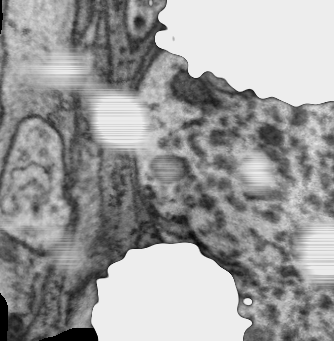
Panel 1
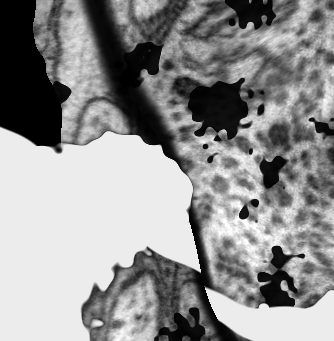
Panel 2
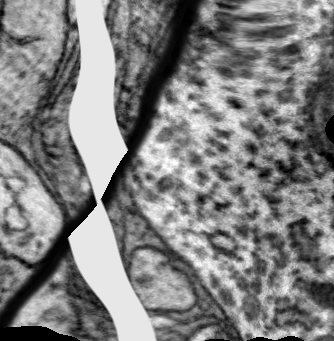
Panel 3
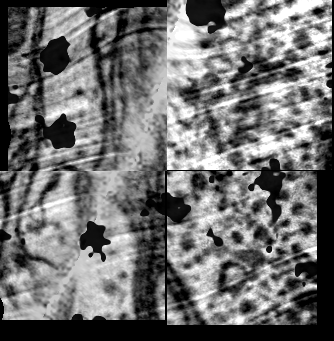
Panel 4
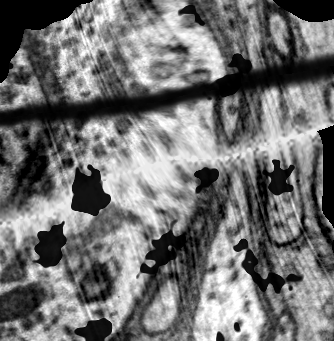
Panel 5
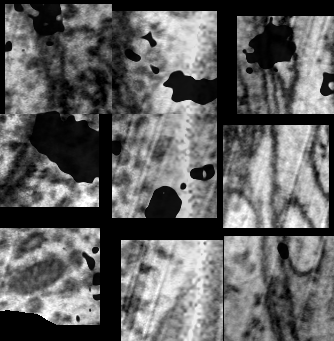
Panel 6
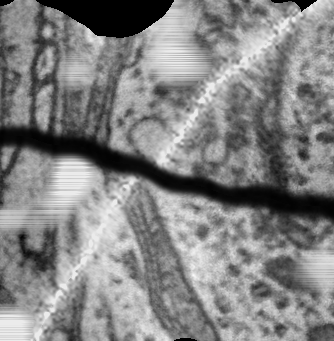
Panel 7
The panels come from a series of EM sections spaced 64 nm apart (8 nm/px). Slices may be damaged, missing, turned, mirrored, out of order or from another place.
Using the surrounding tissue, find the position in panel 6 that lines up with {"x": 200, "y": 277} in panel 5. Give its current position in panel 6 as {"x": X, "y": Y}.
{"x": 216, "y": 301}

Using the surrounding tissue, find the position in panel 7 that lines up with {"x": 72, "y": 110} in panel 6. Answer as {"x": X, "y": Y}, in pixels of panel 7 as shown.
{"x": 271, "y": 141}

